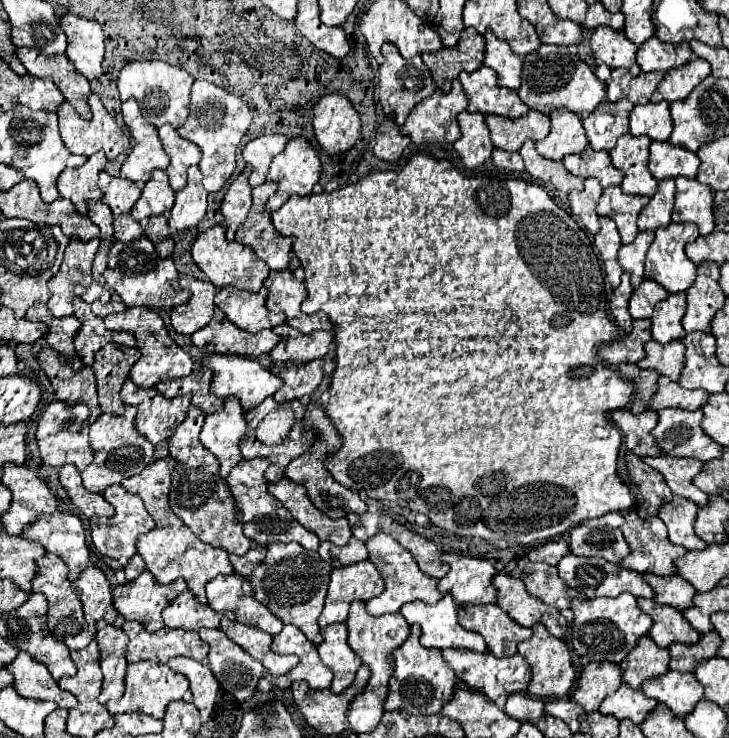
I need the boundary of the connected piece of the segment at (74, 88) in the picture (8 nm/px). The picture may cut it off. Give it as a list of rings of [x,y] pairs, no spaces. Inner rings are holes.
[[[19,47],[17,57],[31,75],[51,77],[57,83],[63,97],[75,107],[75,111],[83,119],[91,117],[89,105],[87,105],[87,97],[91,93],[89,81],[83,75],[75,73],[75,69],[71,69],[71,63],[67,61],[65,55],[43,55],[37,49]]]

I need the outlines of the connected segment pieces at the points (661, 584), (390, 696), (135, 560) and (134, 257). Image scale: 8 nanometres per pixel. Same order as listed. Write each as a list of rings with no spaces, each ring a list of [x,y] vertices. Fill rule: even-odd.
[[[643,573],[643,579],[651,585],[651,589],[655,591],[653,601],[655,603],[667,603],[679,611],[691,607],[693,595],[697,593],[695,587],[685,581],[679,575],[671,575],[671,577],[657,577],[653,573]]]
[[[411,625],[411,635],[407,637],[407,641],[389,655],[389,659],[393,661],[393,675],[387,685],[389,691],[383,705],[385,711],[403,709],[411,715],[435,715],[451,699],[451,693],[455,689],[455,673],[441,659],[439,649],[423,647],[419,643],[419,633],[419,625]]]
[[[133,555],[131,559],[129,559],[129,563],[125,565],[125,577],[127,577],[127,581],[131,581],[131,579],[135,579],[135,577],[139,577],[143,571],[145,571],[145,561],[139,557],[139,555]]]
[[[141,237],[131,243],[113,243],[109,249],[109,267],[103,273],[107,287],[121,297],[121,301],[127,307],[149,307],[153,311],[165,311],[173,309],[175,305],[181,305],[189,299],[189,293],[181,293],[171,287],[169,281],[177,279],[177,269],[173,261],[161,259],[155,247],[147,237]]]

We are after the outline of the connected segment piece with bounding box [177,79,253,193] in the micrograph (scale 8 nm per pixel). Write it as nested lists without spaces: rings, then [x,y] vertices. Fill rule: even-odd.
[[[197,79],[193,83],[191,89],[191,113],[189,119],[185,121],[183,127],[179,127],[179,135],[183,139],[193,141],[203,157],[199,161],[199,169],[203,173],[203,187],[209,193],[217,193],[227,179],[233,175],[237,161],[235,161],[235,151],[237,145],[241,143],[241,137],[247,133],[249,125],[251,125],[253,113],[251,109],[233,93],[227,93],[225,89],[209,83],[209,81],[201,81]]]

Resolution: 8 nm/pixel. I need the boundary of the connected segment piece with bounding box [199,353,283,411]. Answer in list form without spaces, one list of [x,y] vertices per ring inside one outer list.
[[[215,353],[215,355],[209,355],[209,357],[203,355],[201,361],[199,361],[199,365],[213,371],[211,393],[215,393],[221,399],[237,397],[241,401],[241,405],[243,405],[245,411],[249,411],[255,405],[259,405],[265,397],[273,395],[283,385],[283,379],[281,377],[273,375],[259,361],[249,359],[249,357],[243,357],[243,355],[221,355],[221,353]]]

